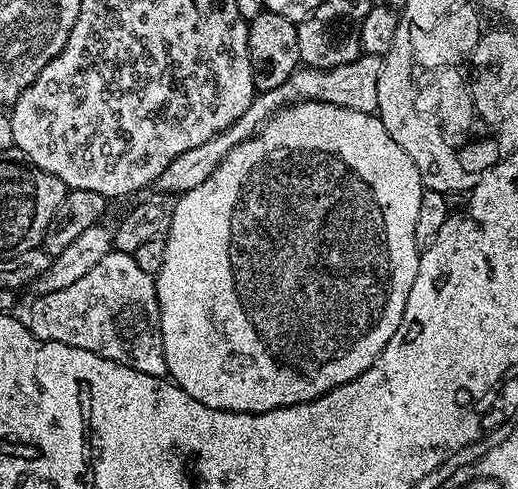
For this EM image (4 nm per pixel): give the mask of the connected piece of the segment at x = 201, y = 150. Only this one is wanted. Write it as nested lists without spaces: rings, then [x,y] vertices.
[[[365,53],[348,65],[336,65],[328,69],[299,66],[298,70],[292,73],[292,77],[284,81],[284,85],[276,89],[257,92],[246,112],[232,125],[228,125],[228,129],[216,133],[216,137],[208,137],[204,145],[196,145],[196,149],[188,149],[188,153],[180,153],[180,157],[176,157],[176,161],[172,161],[172,165],[168,165],[164,173],[160,173],[156,184],[157,190],[161,194],[177,197],[196,189],[196,185],[204,185],[204,181],[212,177],[220,161],[228,157],[232,148],[258,134],[276,112],[289,107],[292,103],[305,103],[307,99],[311,99],[317,103],[331,103],[337,107],[352,109],[356,113],[375,114],[378,110],[376,85],[380,85],[381,68],[382,59],[379,56]]]

